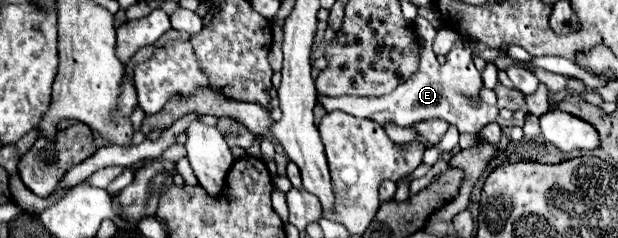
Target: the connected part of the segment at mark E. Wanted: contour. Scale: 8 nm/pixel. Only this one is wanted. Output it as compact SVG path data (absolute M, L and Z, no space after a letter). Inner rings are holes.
M416 16L414 20L414 30L420 40L420 68L414 72L404 84L400 84L392 94L388 96L378 96L378 98L358 98L358 96L340 96L340 98L328 98L328 96L318 96L320 104L326 110L342 110L352 116L360 118L372 118L380 124L394 122L396 126L410 126L420 120L428 118L444 118L450 124L454 124L460 132L468 134L478 134L486 124L494 122L496 116L496 106L482 104L478 102L478 88L482 84L482 76L476 70L470 54L470 42L458 40L456 48L446 58L446 64L438 64L436 54L432 49L434 28L430 22Z

